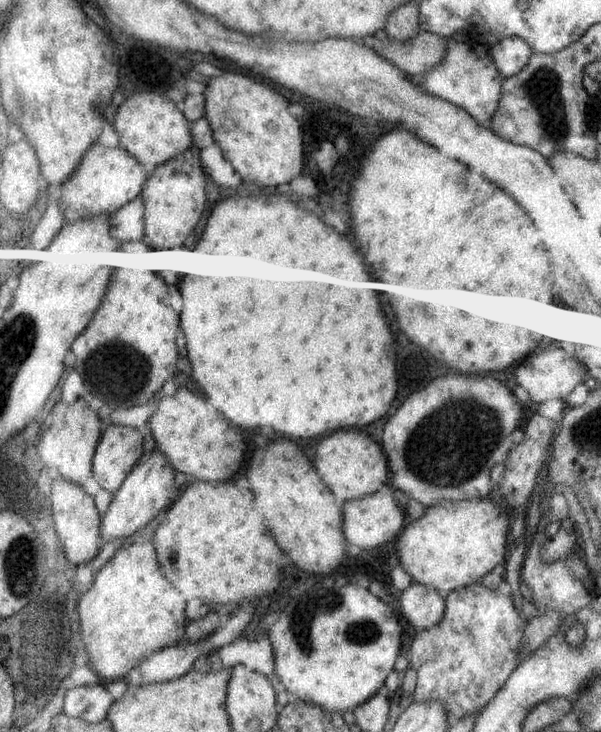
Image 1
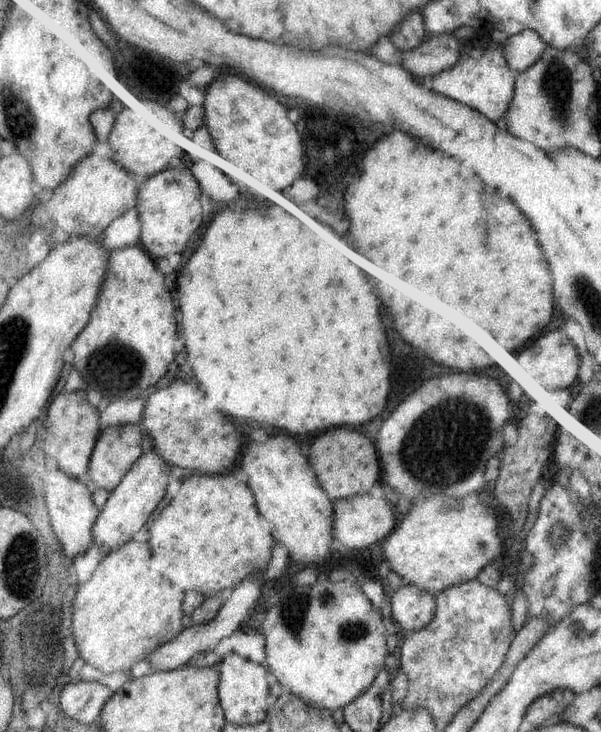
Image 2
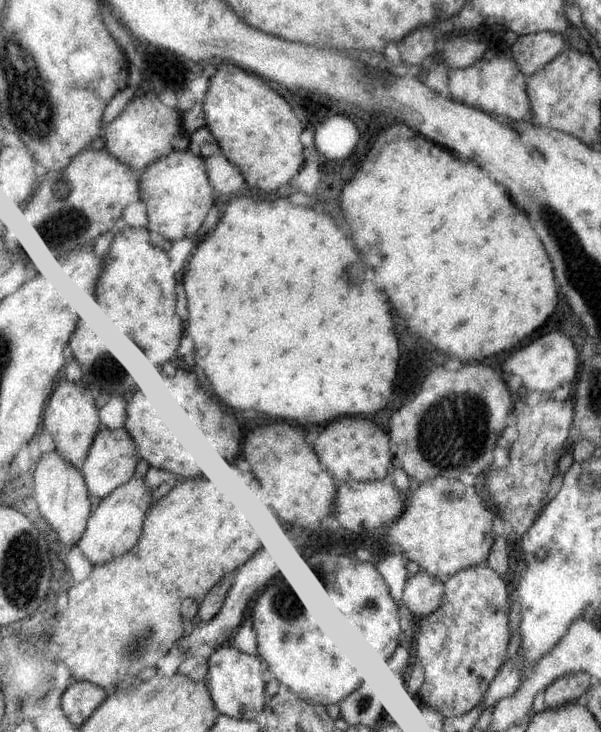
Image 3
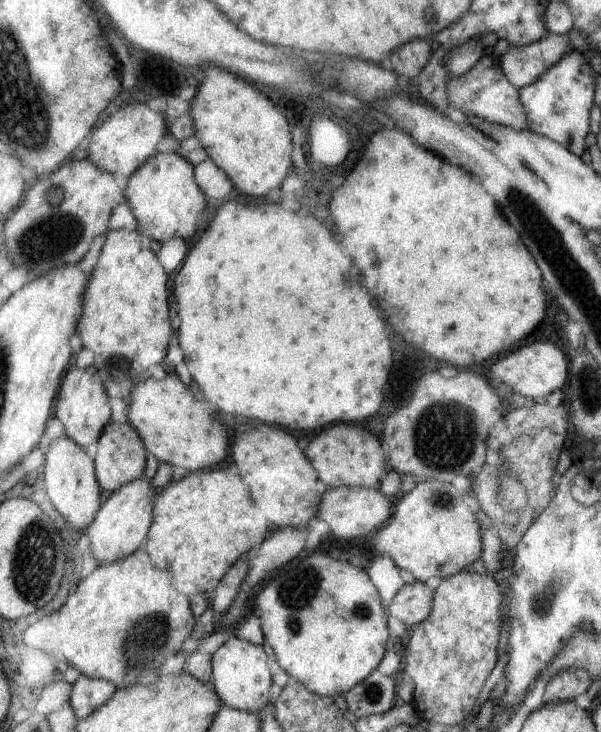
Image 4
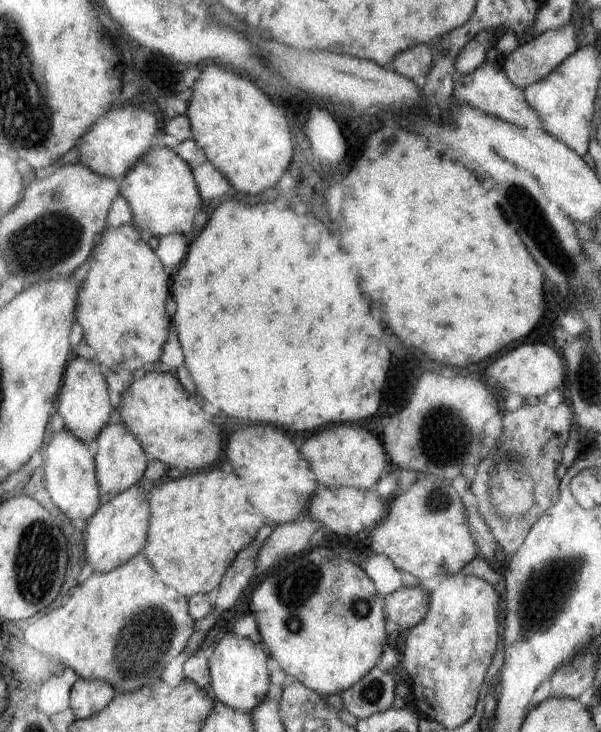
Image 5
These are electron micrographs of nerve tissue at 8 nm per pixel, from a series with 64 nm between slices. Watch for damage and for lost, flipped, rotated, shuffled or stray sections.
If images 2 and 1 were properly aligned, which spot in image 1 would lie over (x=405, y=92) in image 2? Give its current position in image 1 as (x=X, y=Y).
(x=402, y=89)

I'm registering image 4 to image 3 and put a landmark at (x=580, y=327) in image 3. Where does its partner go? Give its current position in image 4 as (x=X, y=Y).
(x=571, y=334)

